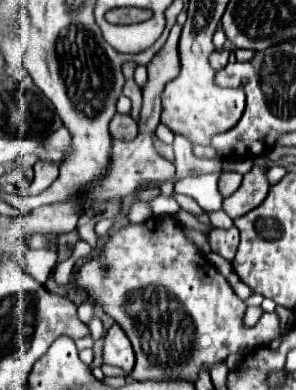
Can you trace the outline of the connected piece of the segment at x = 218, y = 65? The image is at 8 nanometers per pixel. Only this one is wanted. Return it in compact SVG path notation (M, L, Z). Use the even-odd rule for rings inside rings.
M226 47L222 51L216 50L212 52L209 56L210 65L212 68L216 71L223 69L228 64L228 59L231 52L232 49Z

